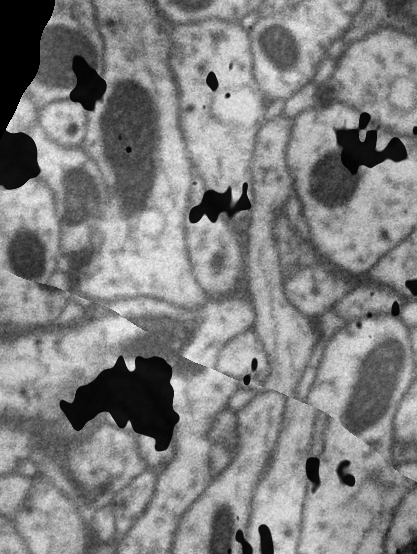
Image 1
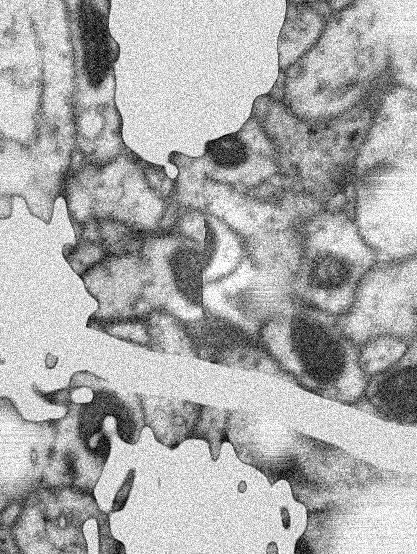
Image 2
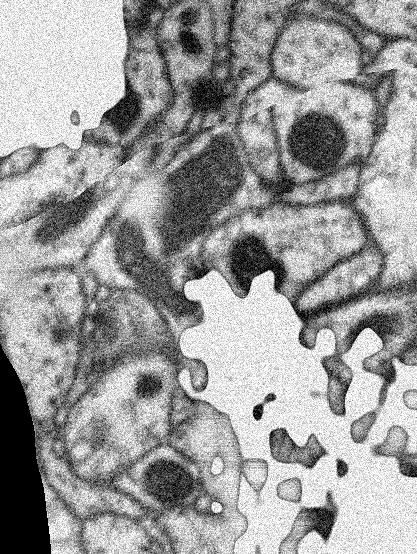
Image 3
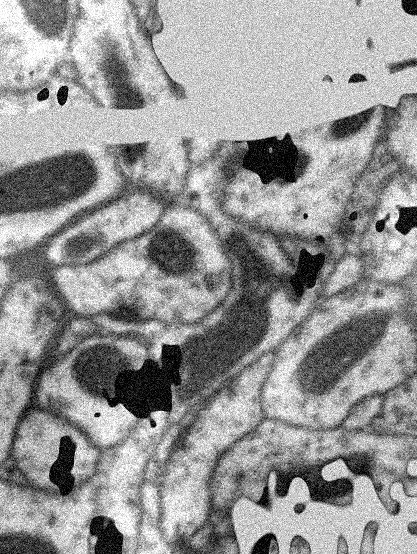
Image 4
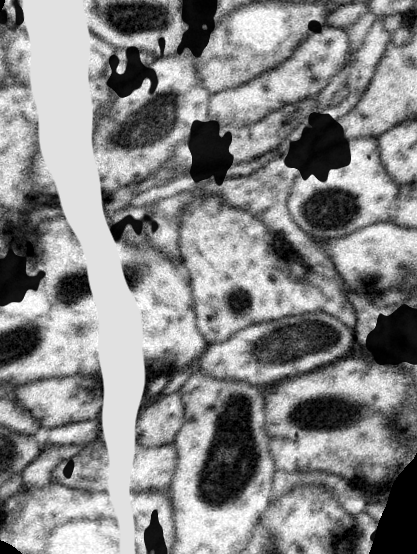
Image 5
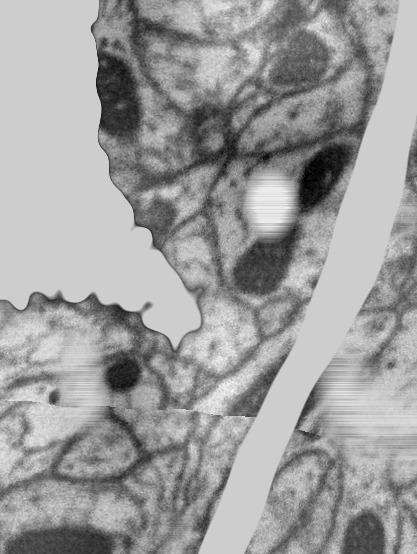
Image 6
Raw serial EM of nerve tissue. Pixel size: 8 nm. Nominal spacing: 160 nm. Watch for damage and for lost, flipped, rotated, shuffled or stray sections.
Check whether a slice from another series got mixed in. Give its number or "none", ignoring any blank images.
none

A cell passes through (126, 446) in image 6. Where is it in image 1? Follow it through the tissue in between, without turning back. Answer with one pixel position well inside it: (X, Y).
(373, 62)

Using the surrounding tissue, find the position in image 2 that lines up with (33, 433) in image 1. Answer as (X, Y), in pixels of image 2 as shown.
(346, 34)

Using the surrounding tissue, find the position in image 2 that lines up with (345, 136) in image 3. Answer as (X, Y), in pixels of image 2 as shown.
(82, 424)

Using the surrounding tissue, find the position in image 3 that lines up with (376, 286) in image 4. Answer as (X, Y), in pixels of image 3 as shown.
(49, 269)

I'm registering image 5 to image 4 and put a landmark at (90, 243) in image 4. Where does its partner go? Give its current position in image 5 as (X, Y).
(310, 337)

